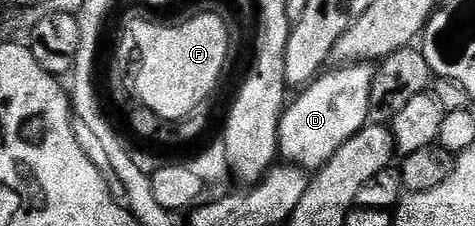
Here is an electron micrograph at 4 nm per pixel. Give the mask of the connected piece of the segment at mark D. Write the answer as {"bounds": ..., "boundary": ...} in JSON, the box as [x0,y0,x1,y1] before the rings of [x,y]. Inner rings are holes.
{"bounds":[280,63,376,173],"boundary":[[[356,63],[353,67],[330,71],[307,84],[297,94],[301,95],[285,106],[280,117],[280,155],[288,158],[285,160],[291,166],[308,173],[324,167],[326,161],[330,161],[330,157],[334,157],[334,153],[368,123],[370,85],[376,76],[375,70],[364,63]]]}

